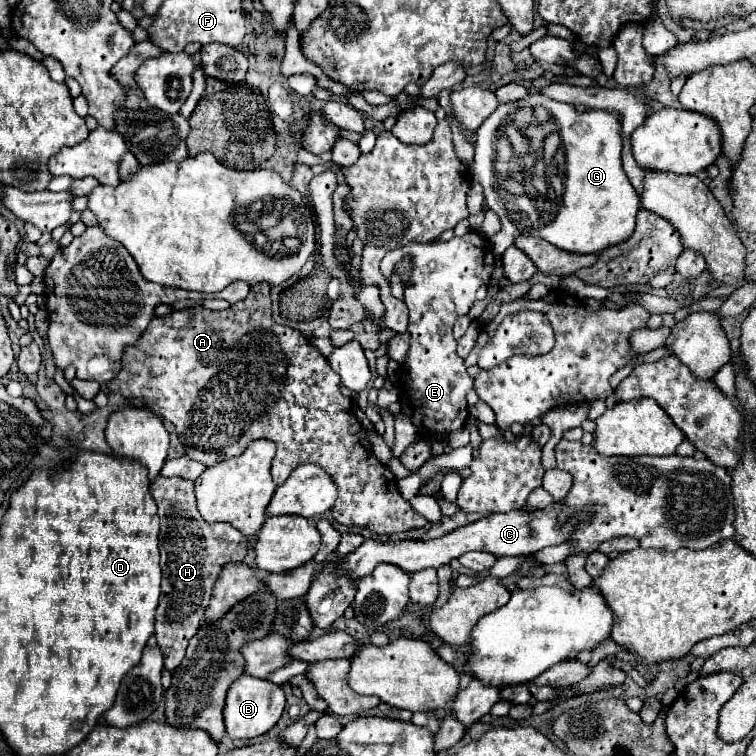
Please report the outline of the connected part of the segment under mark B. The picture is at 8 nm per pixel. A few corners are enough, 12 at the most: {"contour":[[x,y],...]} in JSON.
{"contour":[[242,674],[224,706],[228,738],[280,720],[282,686]]}

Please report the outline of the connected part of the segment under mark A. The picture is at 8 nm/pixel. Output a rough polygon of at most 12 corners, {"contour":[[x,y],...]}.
{"contour":[[270,286],[156,316],[110,386],[214,466],[318,464],[342,526],[428,522]]}

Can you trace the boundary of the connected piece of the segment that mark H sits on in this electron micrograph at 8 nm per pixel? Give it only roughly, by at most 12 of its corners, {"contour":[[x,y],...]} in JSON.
{"contour":[[152,480],[164,670],[182,662],[214,582],[248,554],[230,524],[206,524],[194,482]]}

